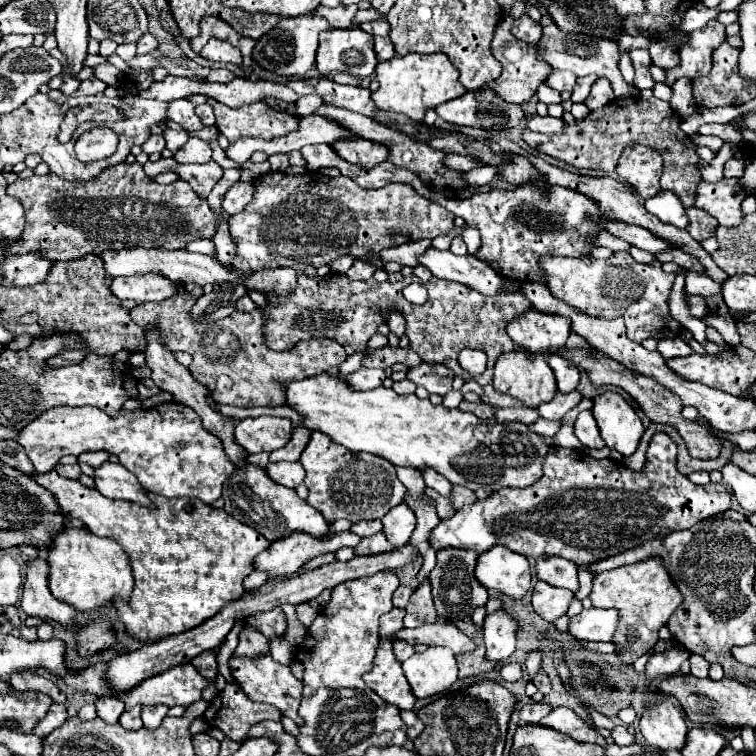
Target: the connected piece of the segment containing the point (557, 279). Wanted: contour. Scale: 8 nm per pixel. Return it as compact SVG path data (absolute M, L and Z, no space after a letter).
M615 252L609 260L595 258L557 258L541 260L545 280L553 296L561 298L585 314L617 318L621 316L627 326L629 338L641 342L645 338L675 338L681 334L681 324L669 312L669 294L675 282L675 272L665 272L661 262L639 264L629 252Z

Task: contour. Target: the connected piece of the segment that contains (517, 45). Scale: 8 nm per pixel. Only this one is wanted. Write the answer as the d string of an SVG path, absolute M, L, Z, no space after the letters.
M505 16L499 24L497 24L497 30L495 30L495 36L493 36L493 42L491 42L491 52L493 56L503 64L503 72L501 76L493 82L493 88L497 90L497 94L501 94L501 98L507 98L507 102L515 102L515 104L523 104L523 102L529 102L531 96L537 92L537 88L541 84L545 84L547 76L551 74L551 66L543 60L539 60L537 52L537 44L525 44L517 38L513 38L513 18L511 16Z

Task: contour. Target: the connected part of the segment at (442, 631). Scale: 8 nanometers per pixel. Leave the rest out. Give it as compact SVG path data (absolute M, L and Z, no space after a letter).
M433 622L419 626L415 630L399 630L393 638L405 638L409 644L425 644L425 646L445 646L451 648L455 654L473 652L477 644L455 624L449 622Z

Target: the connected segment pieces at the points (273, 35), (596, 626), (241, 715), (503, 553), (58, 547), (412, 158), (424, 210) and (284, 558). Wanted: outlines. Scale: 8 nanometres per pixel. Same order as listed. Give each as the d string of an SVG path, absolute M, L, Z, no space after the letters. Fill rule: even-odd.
M315 14L297 16L297 18L281 18L281 22L269 34L265 34L257 40L257 46L253 50L253 60L261 68L273 70L279 76L305 76L305 72L315 66L315 54L317 54L317 46L319 46L317 36L323 30L331 30L331 26L325 18L315 16ZM285 30L287 30L293 46L285 44Z
M589 608L573 616L569 622L569 632L575 638L611 642L619 626L619 612L615 608Z
M231 680L209 702L207 710L203 712L203 718L211 728L219 728L231 740L243 742L243 740L247 740L247 734L255 722L259 722L259 720L281 722L283 714L275 708L265 710L261 706L255 706L245 696L241 686L235 680Z
M495 546L477 560L477 578L485 588L521 600L531 590L533 570L525 556L511 552L505 546Z
M67 526L63 534L57 534L53 548L49 550L49 588L61 602L71 604L75 610L93 614L101 606L109 606L111 600L129 600L133 592L133 574L123 548L105 538L97 538L85 528Z
M323 104L317 110L317 114L325 114L327 118L333 118L335 122L341 122L341 126L357 132L365 140L373 140L373 142L381 142L381 144L389 146L389 162L393 162L397 168L407 168L407 170L417 172L419 178L421 178L421 182L425 184L425 188L429 188L431 192L443 194L445 198L451 198L451 200L465 200L465 198L477 194L477 188L479 188L477 184L469 184L463 178L463 172L457 172L457 170L451 170L451 168L445 166L445 152L435 150L435 148L431 148L425 142L413 140L407 134L399 134L397 130L387 128L387 126L375 122L373 118L363 116L363 114L357 114L357 112L349 112L349 110L341 110L341 108L333 108L333 106L325 106Z
M267 172L255 178L255 186L257 194L253 202L241 214L229 218L229 232L237 244L233 266L239 270L261 270L261 266L293 266L297 272L303 272L307 266L319 268L345 254L351 254L355 260L361 258L377 270L385 270L385 262L379 258L381 250L417 242L421 238L431 240L439 234L449 234L455 228L453 214L449 214L449 210L421 196L411 184L405 182L393 182L377 190L367 190L357 186L347 176L329 178L321 172L287 176L283 172Z
M295 530L287 538L275 540L269 550L255 558L255 568L269 572L269 576L291 576L299 566L315 556L335 552L343 546L357 546L361 538L355 532L337 532L315 538L303 530Z

